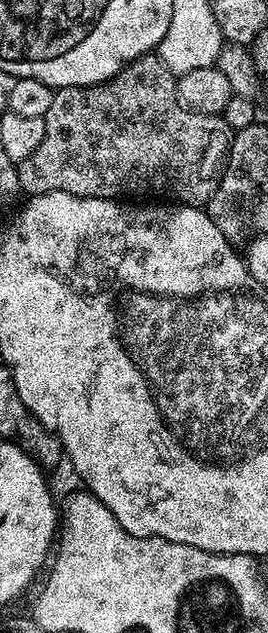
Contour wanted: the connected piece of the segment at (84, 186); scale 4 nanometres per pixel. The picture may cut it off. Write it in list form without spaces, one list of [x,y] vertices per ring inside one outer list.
[[[148,55],[104,84],[58,90],[53,107],[43,118],[45,139],[41,139],[41,147],[29,159],[18,162],[20,190],[27,195],[65,191],[78,197],[143,199],[152,189],[180,205],[206,206],[223,178],[233,131],[222,116],[202,117],[183,108],[177,99],[176,80],[176,74],[160,57]]]

